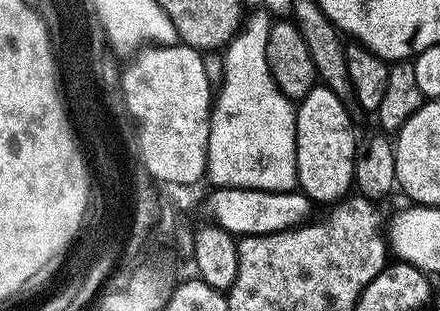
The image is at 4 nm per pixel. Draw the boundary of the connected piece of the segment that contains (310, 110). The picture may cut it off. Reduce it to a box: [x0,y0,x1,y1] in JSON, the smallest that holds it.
[296,85,354,204]

